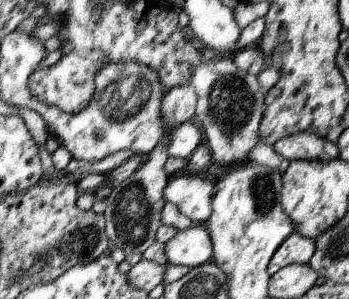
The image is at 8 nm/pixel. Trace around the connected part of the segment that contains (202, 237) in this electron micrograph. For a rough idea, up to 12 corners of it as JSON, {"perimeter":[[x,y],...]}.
{"perimeter":[[206,225],[165,244],[168,263],[194,269],[213,259]]}

